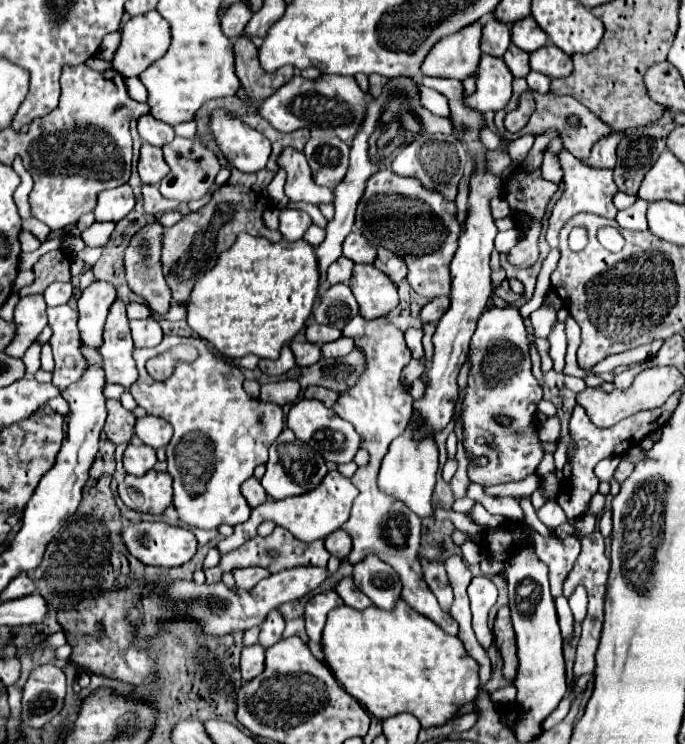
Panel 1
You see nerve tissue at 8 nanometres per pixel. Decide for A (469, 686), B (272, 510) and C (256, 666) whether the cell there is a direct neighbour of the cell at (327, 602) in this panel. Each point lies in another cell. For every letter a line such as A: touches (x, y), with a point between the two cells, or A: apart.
A: touches (326, 621)
B: apart
C: apart

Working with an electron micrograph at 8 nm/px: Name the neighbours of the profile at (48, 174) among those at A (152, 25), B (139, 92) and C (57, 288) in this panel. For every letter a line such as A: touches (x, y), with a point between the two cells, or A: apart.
A: touches (119, 73)
B: touches (129, 94)
C: apart

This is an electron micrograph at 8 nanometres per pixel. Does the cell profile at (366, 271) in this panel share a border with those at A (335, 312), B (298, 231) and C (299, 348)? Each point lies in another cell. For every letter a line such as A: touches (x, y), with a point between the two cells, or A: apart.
A: touches (354, 296)
B: apart
C: apart

